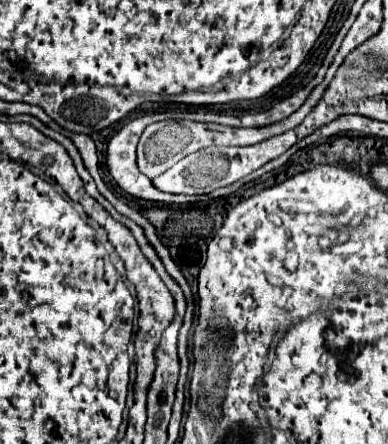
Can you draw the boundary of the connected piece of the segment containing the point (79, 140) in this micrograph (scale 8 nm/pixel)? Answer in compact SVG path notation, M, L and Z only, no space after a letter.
M63 132L65 136L69 136L73 140L73 144L79 148L81 156L83 156L83 162L87 166L87 170L91 172L91 176L95 178L95 182L103 180L101 174L99 174L99 160L97 160L97 148L91 140L91 136L87 134L81 134L81 132Z

